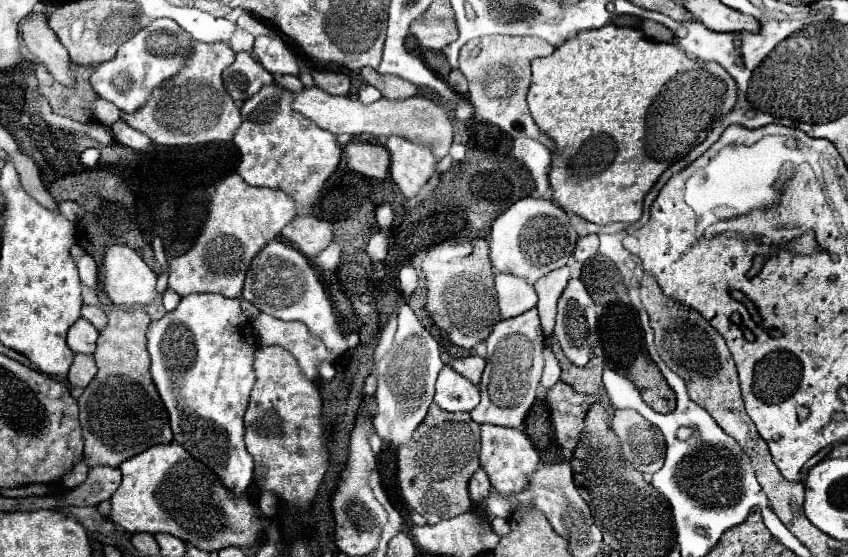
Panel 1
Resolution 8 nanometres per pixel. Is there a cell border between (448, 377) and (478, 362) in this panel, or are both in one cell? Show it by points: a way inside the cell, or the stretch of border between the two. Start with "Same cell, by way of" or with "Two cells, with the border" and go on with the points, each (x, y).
Two cells, with the border (448, 362), (457, 373), (460, 373), (463, 377), (469, 379), (471, 383), (479, 386)

